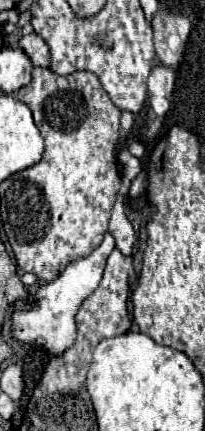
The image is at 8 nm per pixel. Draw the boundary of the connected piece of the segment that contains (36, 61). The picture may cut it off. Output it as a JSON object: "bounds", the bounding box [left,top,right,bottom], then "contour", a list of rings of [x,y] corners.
{"bounds":[20,34,50,66],"contour":[[[28,34],[20,38],[20,48],[28,54],[32,66],[50,66],[48,44],[38,34]]]}

